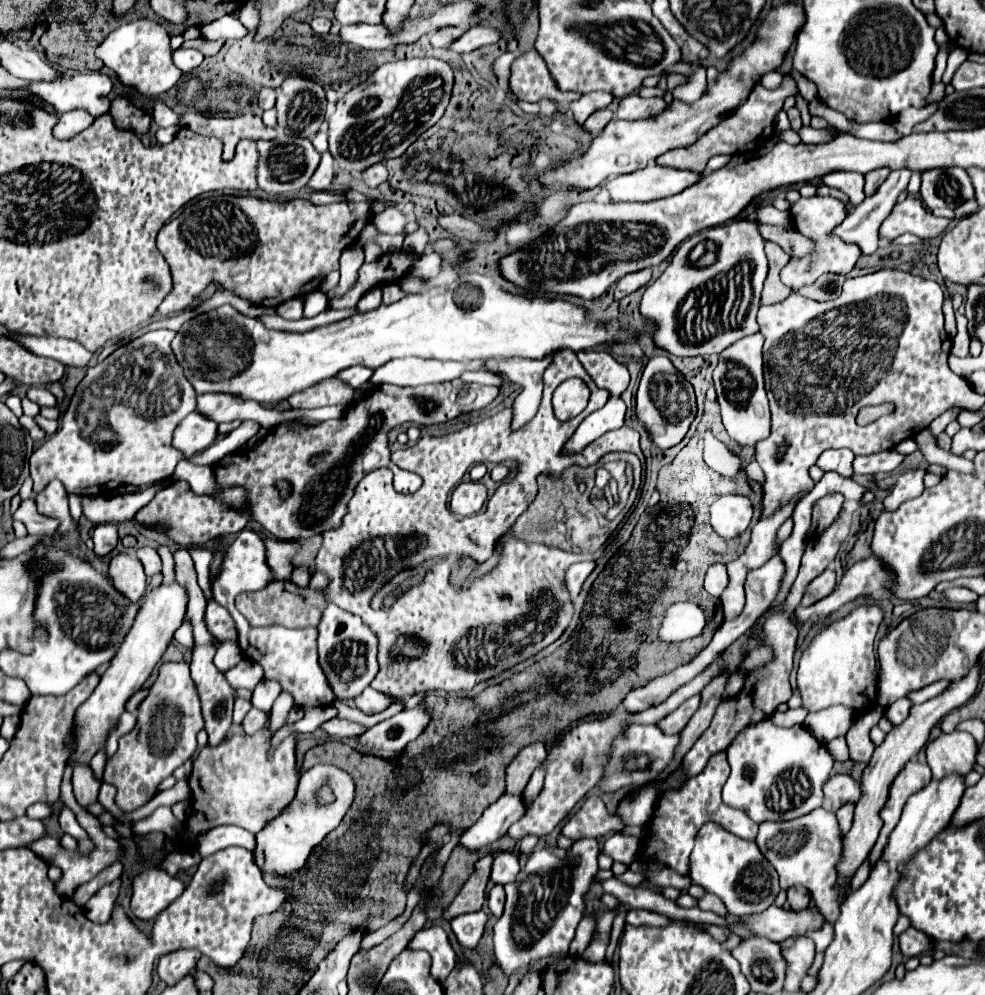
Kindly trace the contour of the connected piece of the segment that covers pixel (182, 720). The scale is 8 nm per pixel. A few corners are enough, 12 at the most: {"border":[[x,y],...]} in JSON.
{"border":[[163,662],[103,782],[125,812],[197,752],[189,662]]}

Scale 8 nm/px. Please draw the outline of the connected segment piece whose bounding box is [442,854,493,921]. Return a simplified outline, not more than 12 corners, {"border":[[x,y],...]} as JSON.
{"border":[[493,856],[475,863],[443,919],[481,910]]}

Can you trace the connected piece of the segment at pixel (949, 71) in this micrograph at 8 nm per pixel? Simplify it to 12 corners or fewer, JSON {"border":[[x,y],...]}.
{"border":[[955,48],[947,58],[943,84],[951,84],[953,74],[967,59],[968,52]]}

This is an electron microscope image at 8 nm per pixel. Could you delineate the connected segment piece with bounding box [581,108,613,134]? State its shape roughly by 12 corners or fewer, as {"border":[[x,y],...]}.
{"border":[[609,108],[593,112],[581,128],[589,134],[603,130],[613,112]]}

